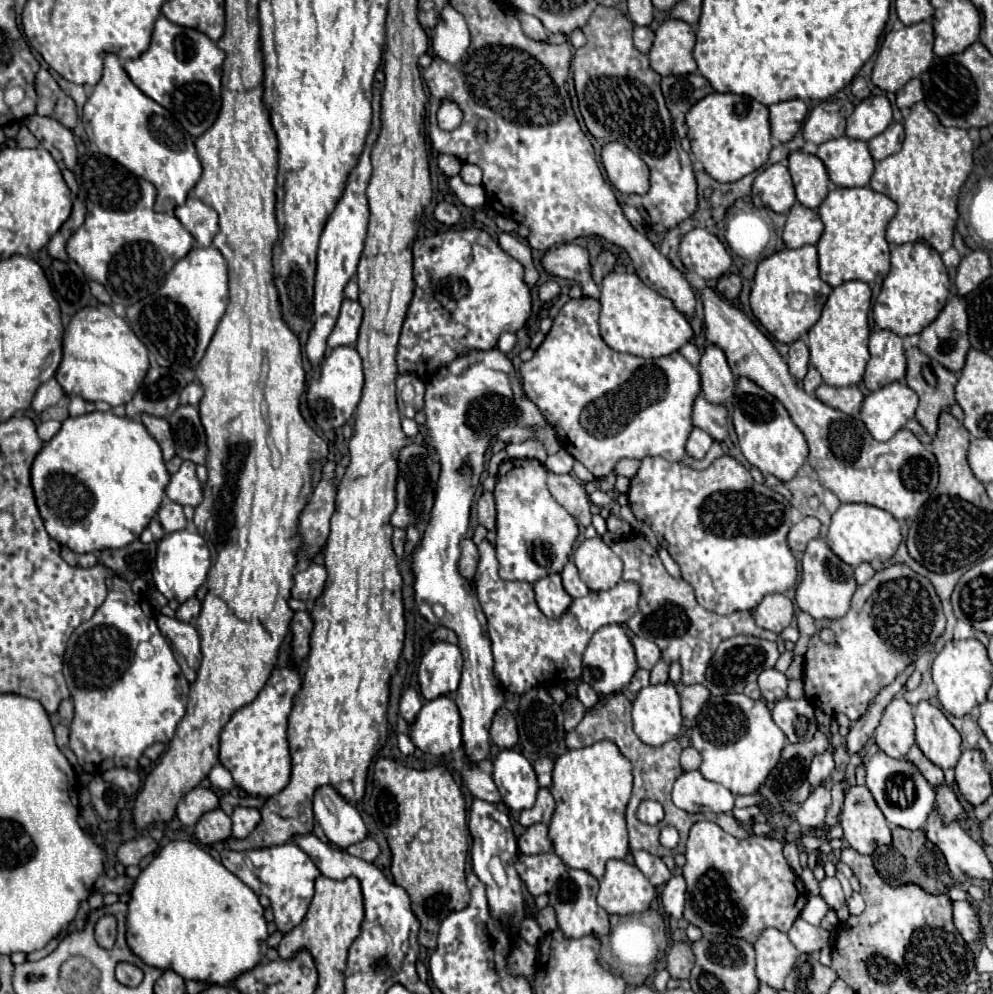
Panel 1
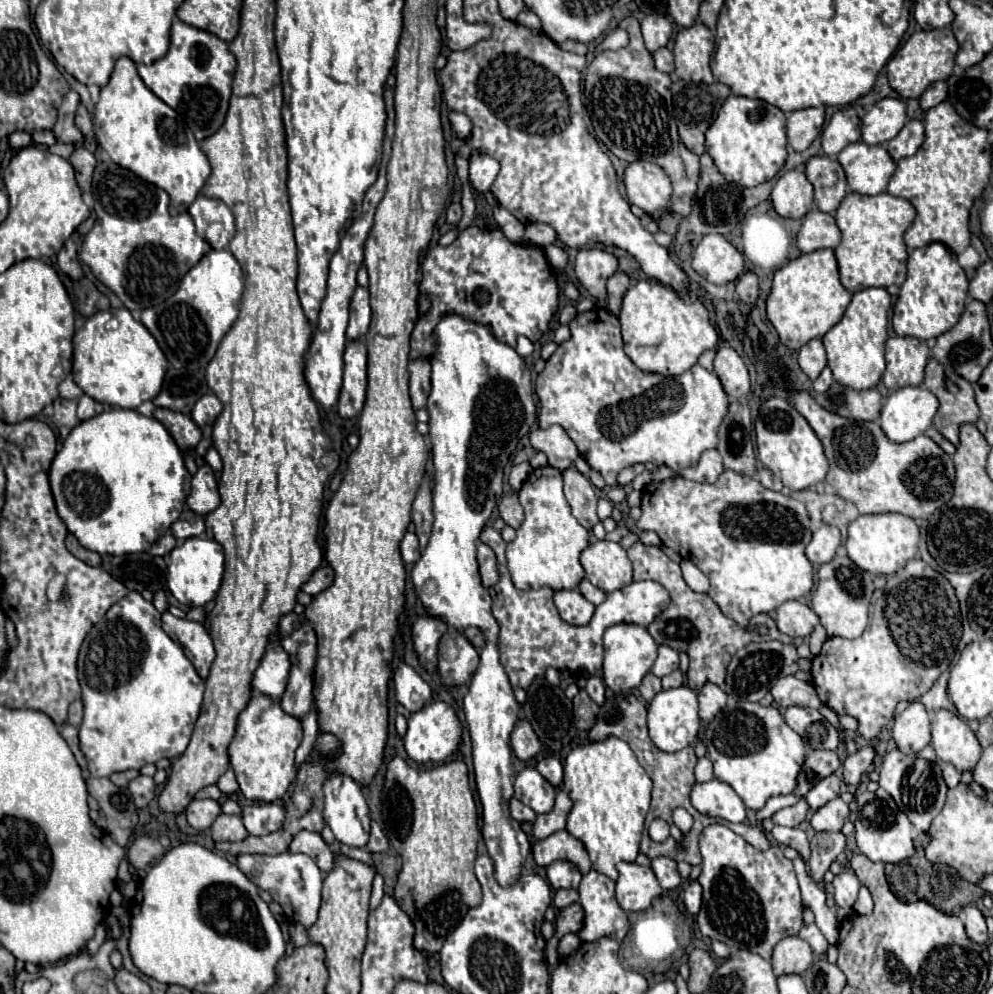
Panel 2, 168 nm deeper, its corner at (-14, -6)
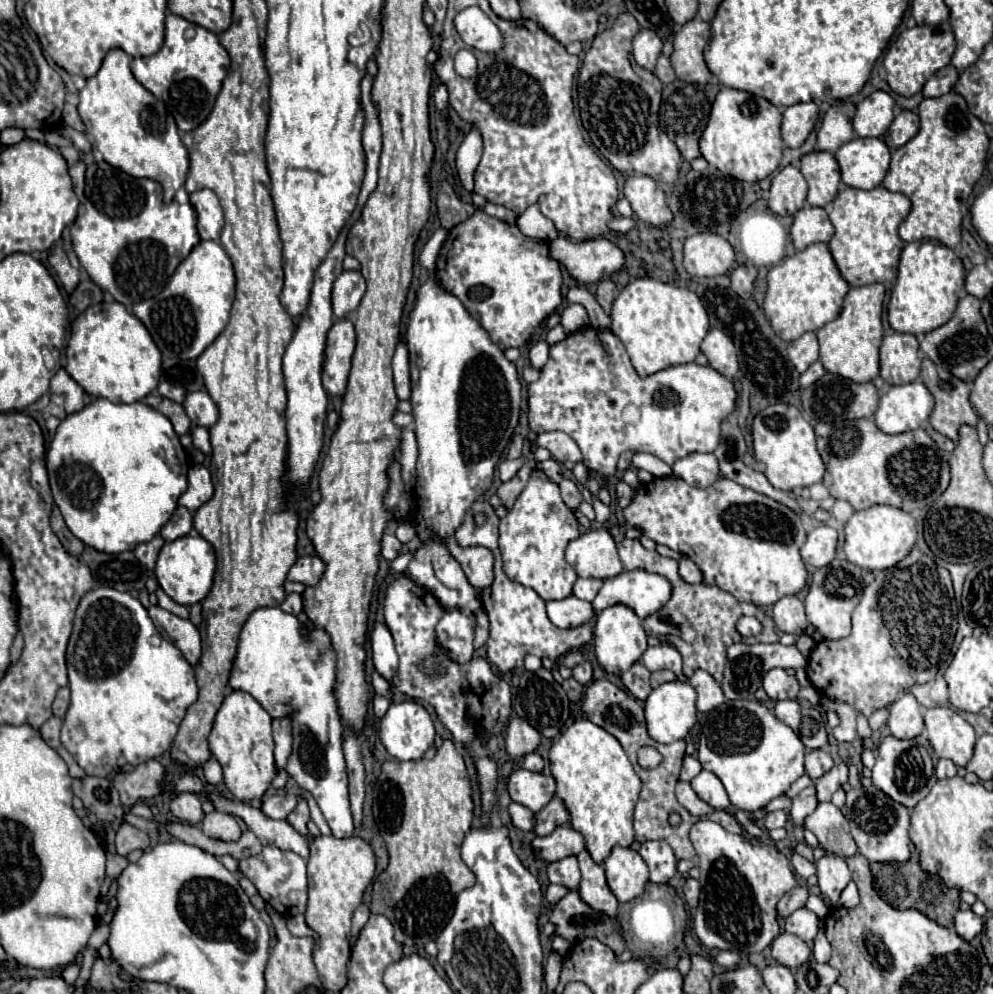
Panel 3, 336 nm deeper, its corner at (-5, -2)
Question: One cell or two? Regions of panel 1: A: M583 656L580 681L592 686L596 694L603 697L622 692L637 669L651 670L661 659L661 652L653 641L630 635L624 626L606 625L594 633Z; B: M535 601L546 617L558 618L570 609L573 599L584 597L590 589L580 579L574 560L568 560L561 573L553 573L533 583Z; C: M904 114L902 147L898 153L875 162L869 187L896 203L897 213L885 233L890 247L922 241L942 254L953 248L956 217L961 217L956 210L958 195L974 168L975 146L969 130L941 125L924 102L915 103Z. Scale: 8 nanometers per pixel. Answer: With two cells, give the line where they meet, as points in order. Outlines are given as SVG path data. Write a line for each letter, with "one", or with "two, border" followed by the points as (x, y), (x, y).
A: two, border (630, 635), (628, 637), (633, 647), (634, 658), (638, 668)
B: two, border (559, 573), (563, 588), (573, 598)
C: one

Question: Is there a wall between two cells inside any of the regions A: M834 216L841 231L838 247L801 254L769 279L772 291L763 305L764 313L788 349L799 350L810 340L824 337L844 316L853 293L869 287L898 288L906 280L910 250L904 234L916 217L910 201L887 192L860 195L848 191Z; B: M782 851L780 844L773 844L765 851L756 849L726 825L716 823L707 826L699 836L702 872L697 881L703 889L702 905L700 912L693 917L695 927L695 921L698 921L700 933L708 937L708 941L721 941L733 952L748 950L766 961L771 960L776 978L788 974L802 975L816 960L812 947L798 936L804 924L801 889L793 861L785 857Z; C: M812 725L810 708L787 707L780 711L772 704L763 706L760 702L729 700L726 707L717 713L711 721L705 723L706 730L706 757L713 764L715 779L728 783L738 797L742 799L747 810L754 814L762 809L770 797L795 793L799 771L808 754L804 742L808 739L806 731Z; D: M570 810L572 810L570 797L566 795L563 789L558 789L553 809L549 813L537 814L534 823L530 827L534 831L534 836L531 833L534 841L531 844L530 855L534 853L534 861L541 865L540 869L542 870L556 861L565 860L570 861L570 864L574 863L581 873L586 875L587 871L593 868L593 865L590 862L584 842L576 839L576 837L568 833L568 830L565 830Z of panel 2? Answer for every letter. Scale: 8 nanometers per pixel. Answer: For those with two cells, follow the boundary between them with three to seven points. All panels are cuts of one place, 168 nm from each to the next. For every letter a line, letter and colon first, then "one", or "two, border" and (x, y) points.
A: two, border (834, 250), (839, 281), (852, 293)
B: two, border (797, 936), (794, 934), (782, 938), (773, 947), (771, 959)
C: two, border (782, 712), (783, 719), (802, 738)
D: two, border (564, 830), (556, 830), (544, 838), (534, 840)

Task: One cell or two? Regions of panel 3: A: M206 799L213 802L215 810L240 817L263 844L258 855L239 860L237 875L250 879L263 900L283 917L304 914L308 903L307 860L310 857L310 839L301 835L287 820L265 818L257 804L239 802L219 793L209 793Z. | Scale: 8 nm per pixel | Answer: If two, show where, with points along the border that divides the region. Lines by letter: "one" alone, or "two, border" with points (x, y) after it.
A: two, border (263, 845), (275, 845), (283, 849), (293, 850), (306, 860)

